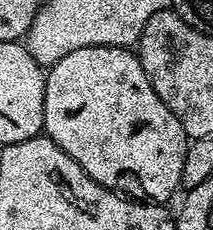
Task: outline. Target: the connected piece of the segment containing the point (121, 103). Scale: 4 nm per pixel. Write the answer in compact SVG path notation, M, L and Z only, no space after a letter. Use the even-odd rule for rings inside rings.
M87 46L83 50L71 50L71 54L59 58L59 62L55 62L48 69L45 78L45 105L43 106L43 114L45 115L44 135L50 136L67 155L75 158L75 162L79 162L79 166L83 166L85 173L95 183L102 184L105 188L112 188L114 190L137 188L138 193L136 192L136 195L149 202L169 202L165 200L171 199L173 191L178 191L181 188L183 158L187 154L191 140L190 137L186 136L179 118L175 118L175 114L171 114L171 110L167 110L167 106L161 101L159 94L155 94L155 90L143 70L141 60L137 57L136 51L129 48L116 48L115 46Z

